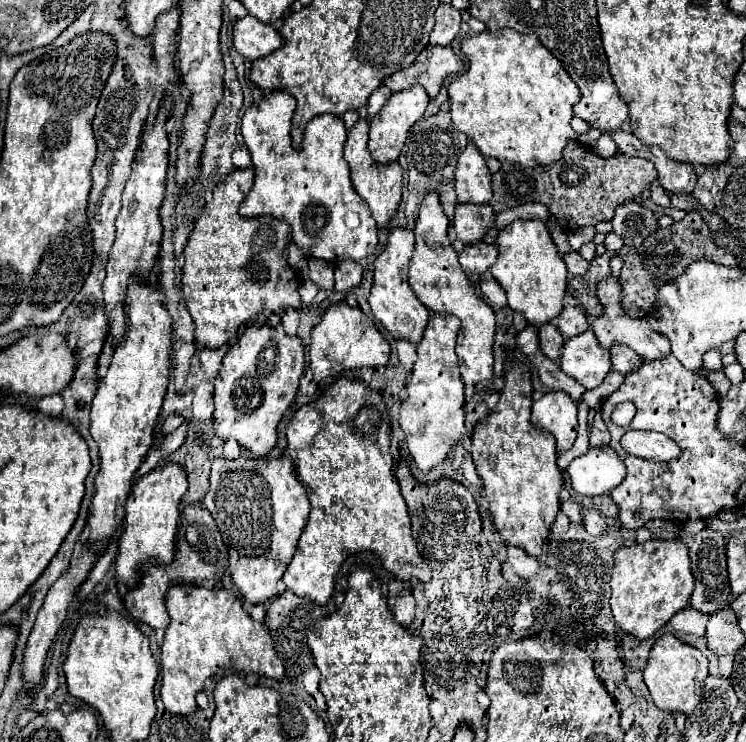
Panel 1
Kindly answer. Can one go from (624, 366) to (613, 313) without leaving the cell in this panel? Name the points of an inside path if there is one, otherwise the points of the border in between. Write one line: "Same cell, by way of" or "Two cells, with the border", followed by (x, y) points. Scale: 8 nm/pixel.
Two cells, with the border (610, 352), (615, 345), (622, 345), (631, 348), (634, 352), (637, 352), (645, 361)

